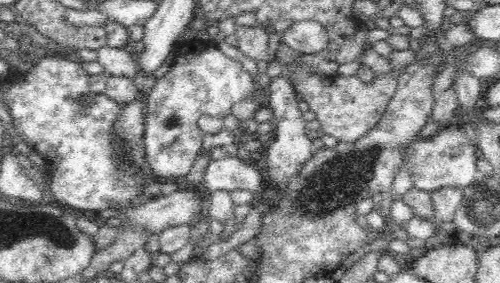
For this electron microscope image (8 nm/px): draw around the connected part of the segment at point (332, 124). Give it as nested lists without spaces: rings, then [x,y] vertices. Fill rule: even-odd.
[[[394,51],[388,59],[394,68],[391,75],[377,75],[374,83],[363,83],[361,79],[353,77],[343,77],[340,74],[334,77],[319,77],[312,73],[305,73],[305,67],[285,67],[280,60],[274,59],[268,65],[267,75],[270,78],[286,76],[290,82],[296,82],[293,87],[297,98],[305,109],[314,111],[316,118],[320,122],[320,131],[325,135],[332,135],[338,142],[354,143],[368,137],[368,132],[375,128],[382,121],[386,113],[388,104],[397,91],[399,74],[408,66],[411,61],[416,59],[417,53],[410,51]],[[291,70],[292,75],[291,75]]]

